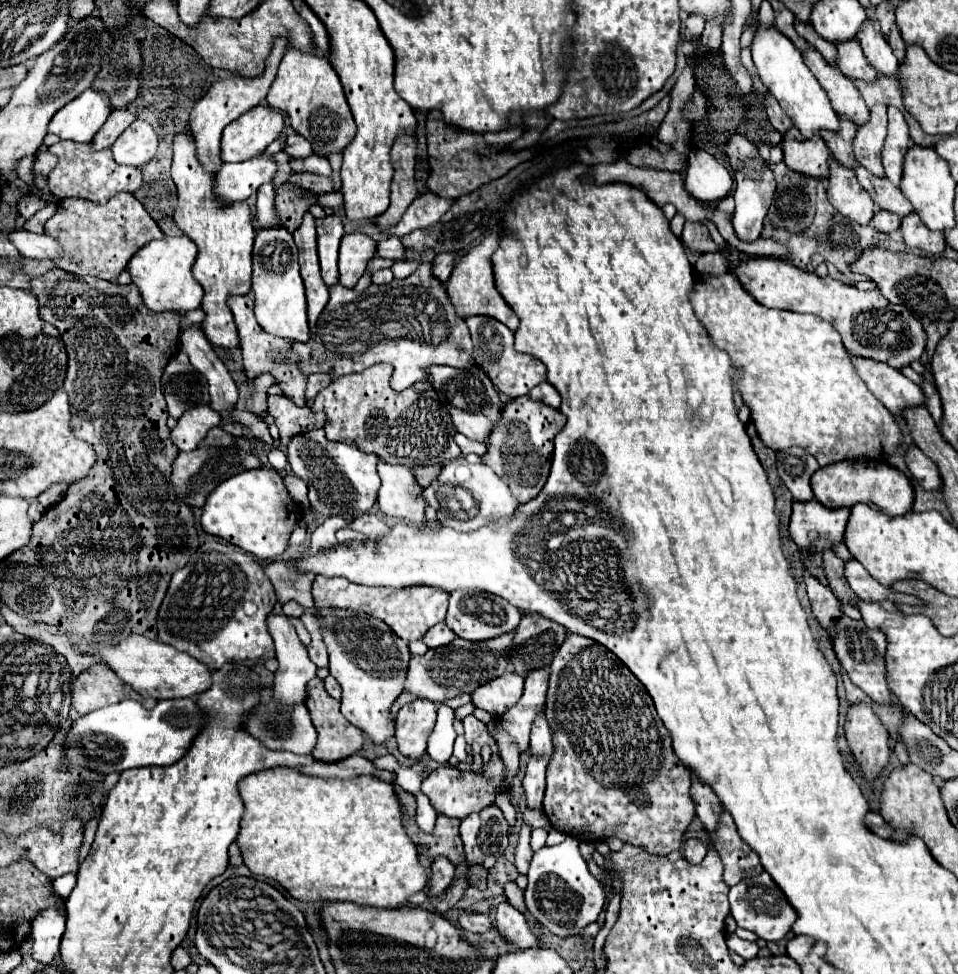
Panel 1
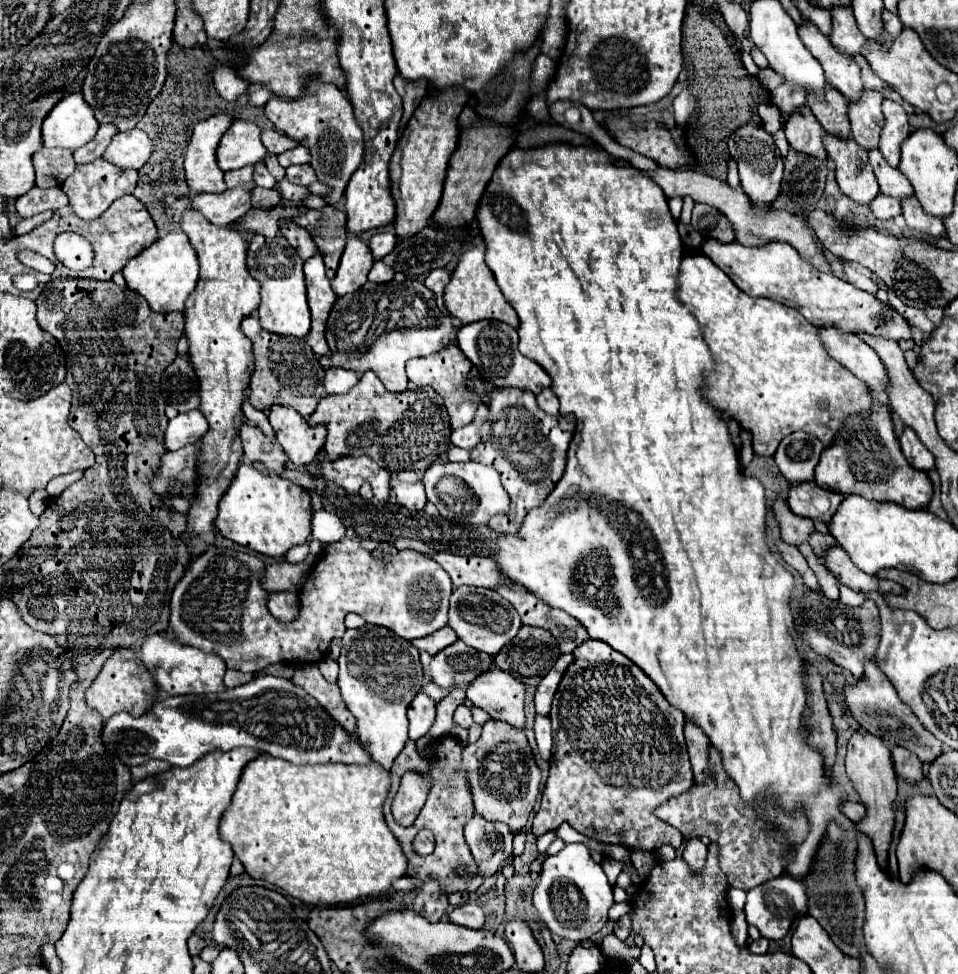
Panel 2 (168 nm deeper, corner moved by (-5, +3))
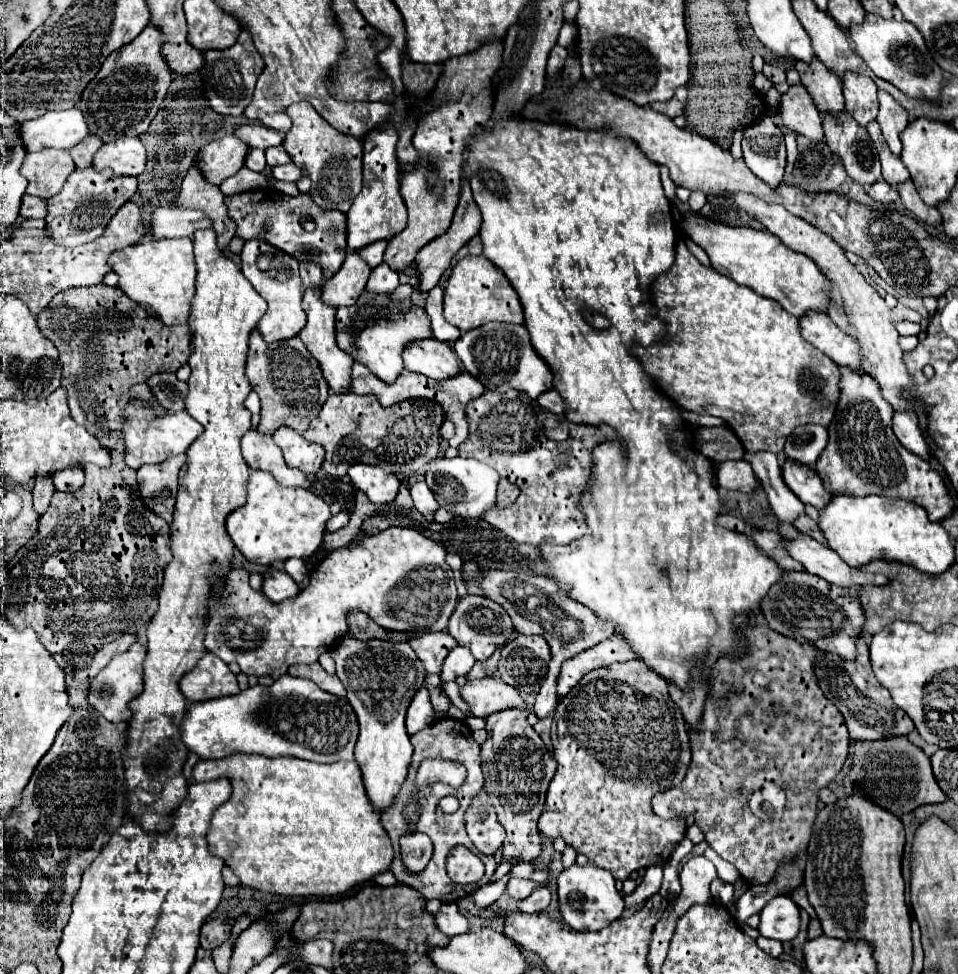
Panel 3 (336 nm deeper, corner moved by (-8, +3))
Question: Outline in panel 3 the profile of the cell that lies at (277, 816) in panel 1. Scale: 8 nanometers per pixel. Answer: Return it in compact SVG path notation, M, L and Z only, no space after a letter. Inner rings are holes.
M232 754L222 760L200 760L192 770L194 782L218 778L230 780L232 796L214 812L206 840L210 852L232 868L242 886L280 896L334 898L368 882L374 874L388 870L394 858L390 838L380 824L380 814L366 798L356 762L316 764L294 756L266 758L258 754Z

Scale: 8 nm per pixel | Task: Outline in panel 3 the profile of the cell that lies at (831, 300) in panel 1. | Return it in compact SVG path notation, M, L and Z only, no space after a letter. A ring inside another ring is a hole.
M700 214L684 216L678 228L684 236L688 236L708 254L716 272L732 278L742 286L752 288L756 294L762 294L764 298L776 300L792 316L802 316L808 310L824 312L828 308L828 280L822 276L818 266L810 262L808 256L786 248L774 234L752 228L714 224Z

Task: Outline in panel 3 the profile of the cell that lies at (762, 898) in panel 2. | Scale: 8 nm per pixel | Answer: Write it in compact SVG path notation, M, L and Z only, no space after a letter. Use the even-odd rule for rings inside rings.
M790 896L772 898L760 912L758 930L772 940L794 940L800 930L800 910L794 900Z

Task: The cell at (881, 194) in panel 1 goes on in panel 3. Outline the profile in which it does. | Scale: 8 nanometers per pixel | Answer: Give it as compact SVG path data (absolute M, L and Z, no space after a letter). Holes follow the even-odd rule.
M872 120L866 128L868 128L868 134L870 134L870 138L874 140L874 144L876 144L876 148L878 148L878 156L880 156L880 162L882 162L882 178L884 178L888 184L892 184L892 186L896 186L896 184L900 184L900 182L904 182L904 180L910 180L908 168L902 164L902 160L900 160L898 156L894 156L894 154L890 152L888 144L886 144L882 132L880 132L878 122Z

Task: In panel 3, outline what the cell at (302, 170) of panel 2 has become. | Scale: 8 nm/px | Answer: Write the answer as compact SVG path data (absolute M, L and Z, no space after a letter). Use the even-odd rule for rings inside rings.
M288 162L288 164L282 164L282 166L274 166L274 168L272 168L272 176L274 176L276 180L296 182L296 180L302 176L302 170L300 170L296 164Z

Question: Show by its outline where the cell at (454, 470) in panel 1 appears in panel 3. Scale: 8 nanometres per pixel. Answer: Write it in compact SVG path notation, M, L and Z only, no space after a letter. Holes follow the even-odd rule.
M440 458L434 462L434 466L426 472L426 484L430 486L430 490L434 492L436 496L436 490L438 490L438 504L458 516L464 516L464 518L480 518L482 512L486 512L488 508L494 506L496 502L496 488L498 488L498 472L494 472L490 466L478 462L478 460L466 460L466 458ZM456 482L456 484L454 484ZM458 486L462 488L462 496L454 496L454 488L458 490ZM444 494L444 496L440 496ZM450 494L450 496L446 496Z

